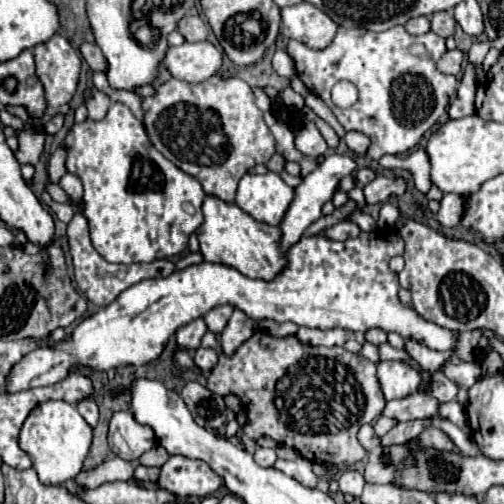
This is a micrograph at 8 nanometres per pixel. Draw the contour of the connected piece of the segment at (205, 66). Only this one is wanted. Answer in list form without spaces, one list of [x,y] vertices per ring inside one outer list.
[[[184,43],[180,47],[170,47],[164,57],[164,67],[172,73],[172,77],[188,81],[188,83],[202,83],[208,77],[216,75],[222,67],[222,53],[210,43]]]

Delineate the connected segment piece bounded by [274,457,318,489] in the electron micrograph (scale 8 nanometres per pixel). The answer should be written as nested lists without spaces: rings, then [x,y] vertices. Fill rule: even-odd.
[[[298,457],[294,461],[286,461],[286,459],[278,459],[274,463],[274,469],[286,473],[288,477],[294,477],[298,483],[302,483],[304,487],[316,487],[318,479],[314,477],[312,469],[310,469],[310,461],[304,459],[304,457]]]

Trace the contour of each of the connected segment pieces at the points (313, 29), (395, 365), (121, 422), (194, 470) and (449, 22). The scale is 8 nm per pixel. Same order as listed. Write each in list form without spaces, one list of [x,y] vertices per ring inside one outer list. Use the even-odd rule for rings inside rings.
[[[306,1],[282,9],[282,35],[310,49],[326,49],[336,37],[336,31],[338,25],[324,11]]]
[[[380,361],[376,367],[376,377],[386,401],[410,397],[418,393],[424,383],[422,371],[414,369],[408,361]]]
[[[118,411],[110,419],[108,445],[118,457],[134,461],[144,451],[152,449],[154,443],[156,443],[154,431],[146,425],[138,425],[130,411]]]
[[[172,455],[160,469],[158,487],[174,493],[180,499],[214,495],[224,483],[212,467],[200,459]]]
[[[434,13],[432,15],[432,31],[444,39],[454,37],[456,33],[456,21],[450,13]]]

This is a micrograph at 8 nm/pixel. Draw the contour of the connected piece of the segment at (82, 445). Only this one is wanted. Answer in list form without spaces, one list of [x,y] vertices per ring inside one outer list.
[[[46,401],[38,405],[22,425],[20,447],[30,455],[32,467],[36,469],[44,485],[60,485],[74,479],[92,445],[92,427],[84,421],[78,409],[66,401]]]

